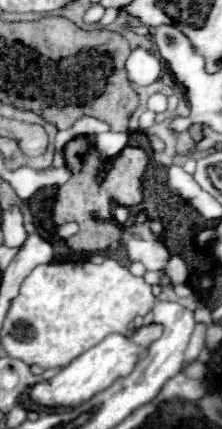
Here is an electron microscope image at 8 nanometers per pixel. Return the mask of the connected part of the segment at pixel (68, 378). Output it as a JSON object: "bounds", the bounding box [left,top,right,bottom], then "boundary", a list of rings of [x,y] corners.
{"bounds":[28,325,162,407],"boundary":[[[148,325],[148,327],[138,329],[132,337],[110,335],[96,347],[92,347],[86,353],[82,353],[80,357],[76,357],[70,365],[60,369],[52,379],[44,379],[44,381],[32,385],[28,397],[42,407],[76,407],[76,405],[88,401],[90,397],[94,397],[96,393],[100,393],[102,389],[110,387],[116,377],[130,373],[130,369],[134,369],[134,361],[138,361],[138,357],[142,357],[142,345],[148,345],[150,341],[154,341],[154,337],[158,337],[158,333],[162,333],[162,329],[158,329],[158,325]]]}

